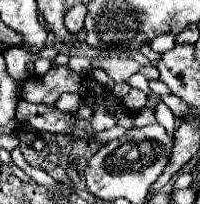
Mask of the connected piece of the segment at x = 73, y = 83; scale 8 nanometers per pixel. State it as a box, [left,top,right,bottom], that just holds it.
[22,66,82,104]

